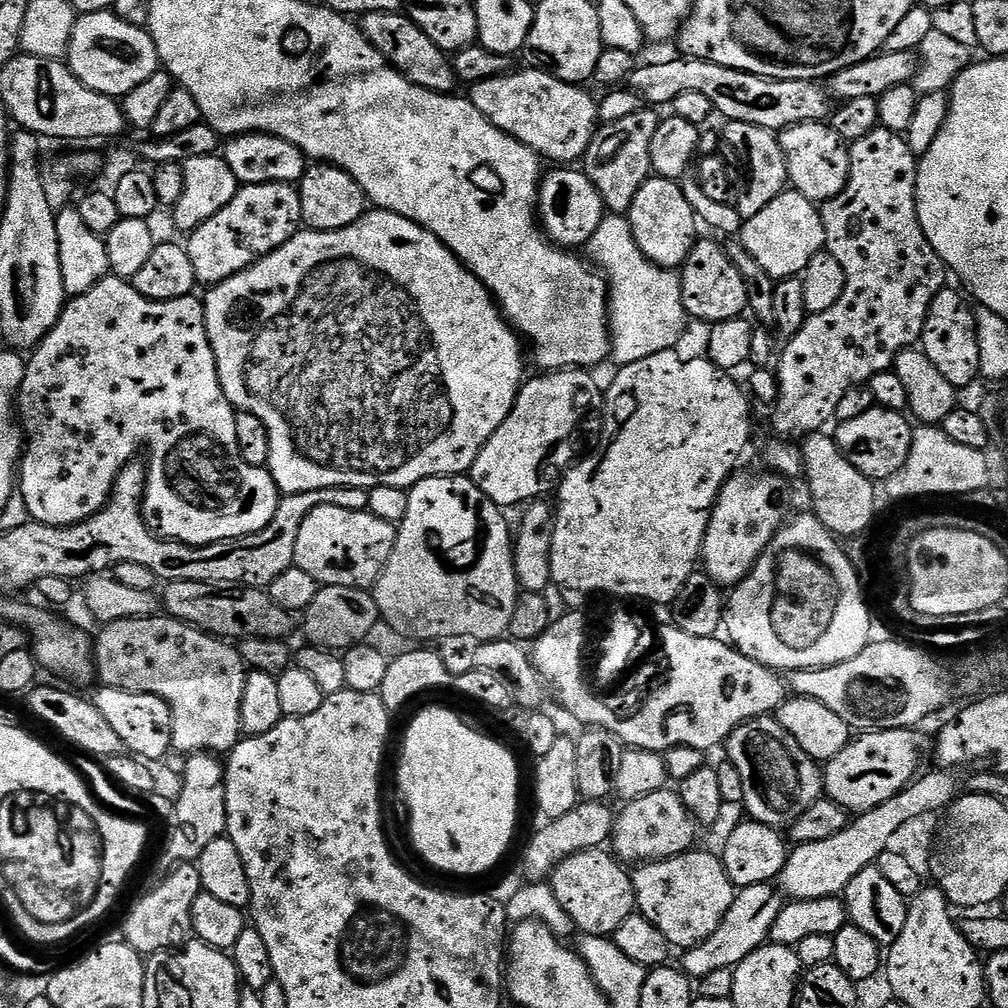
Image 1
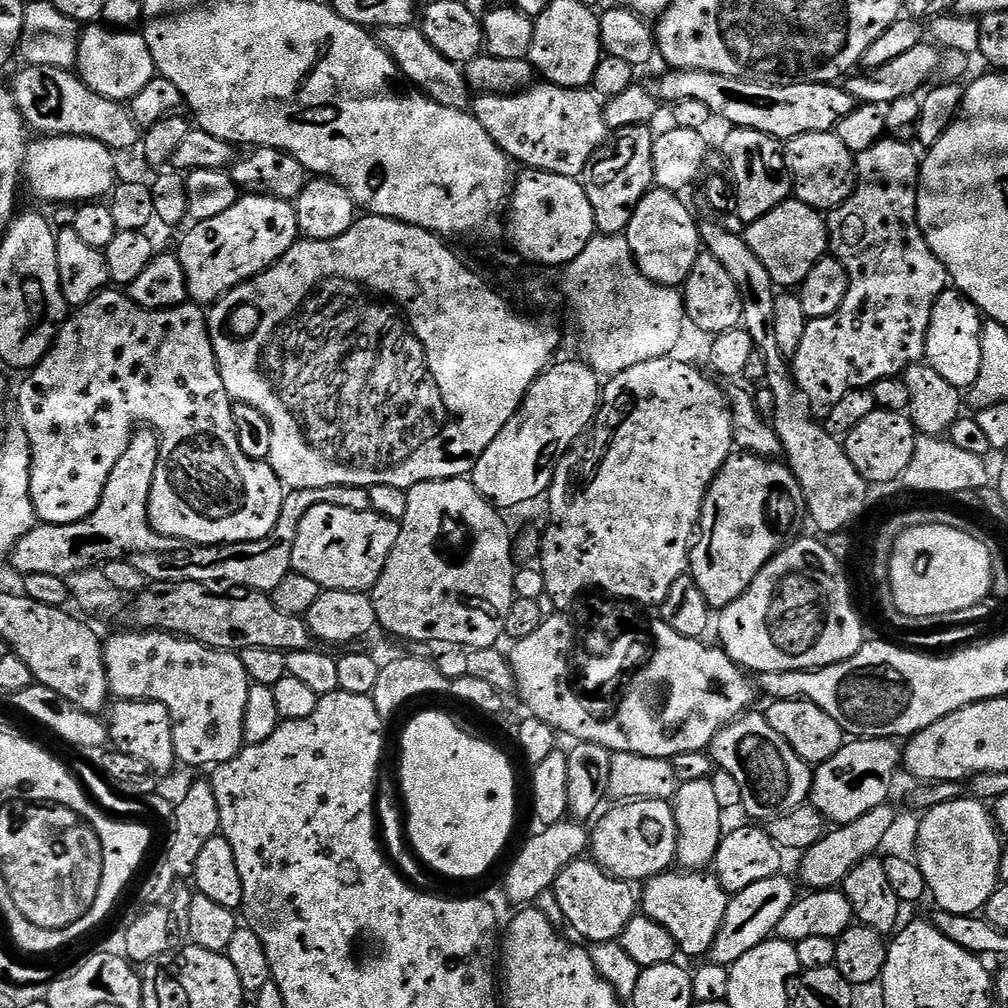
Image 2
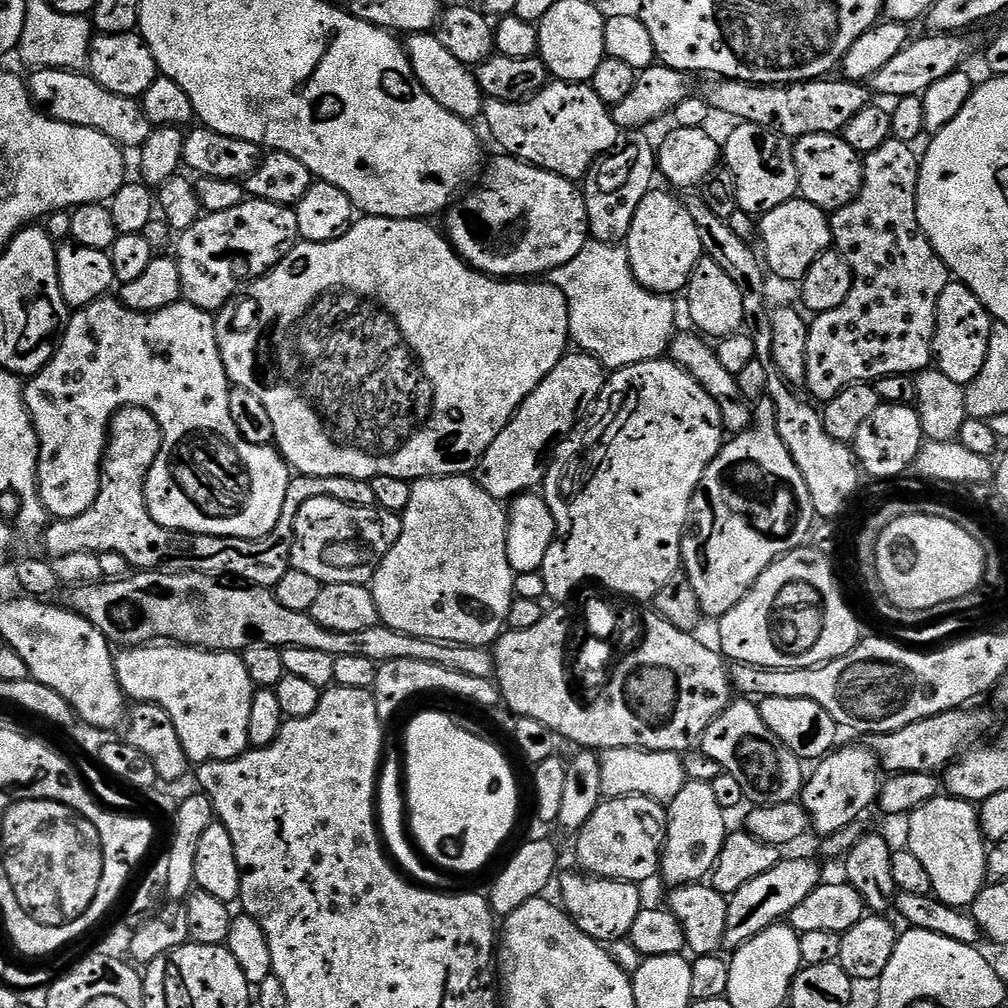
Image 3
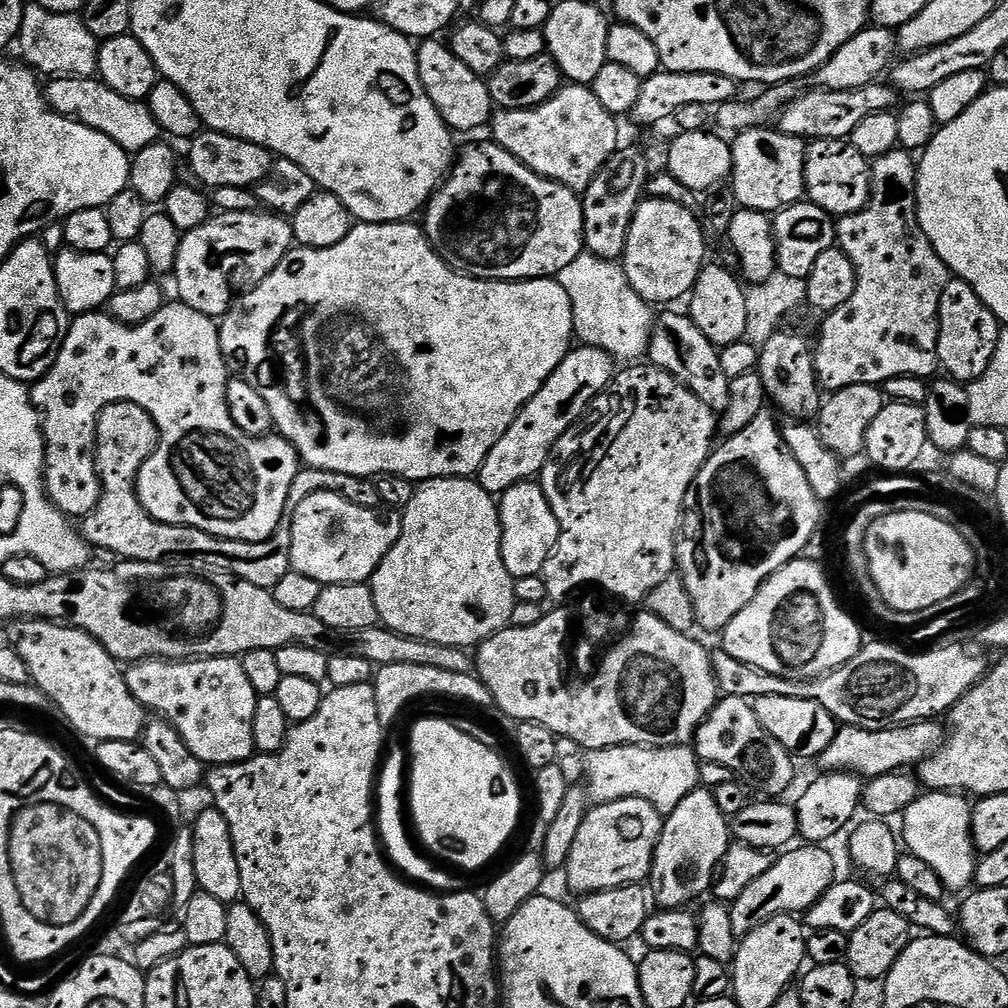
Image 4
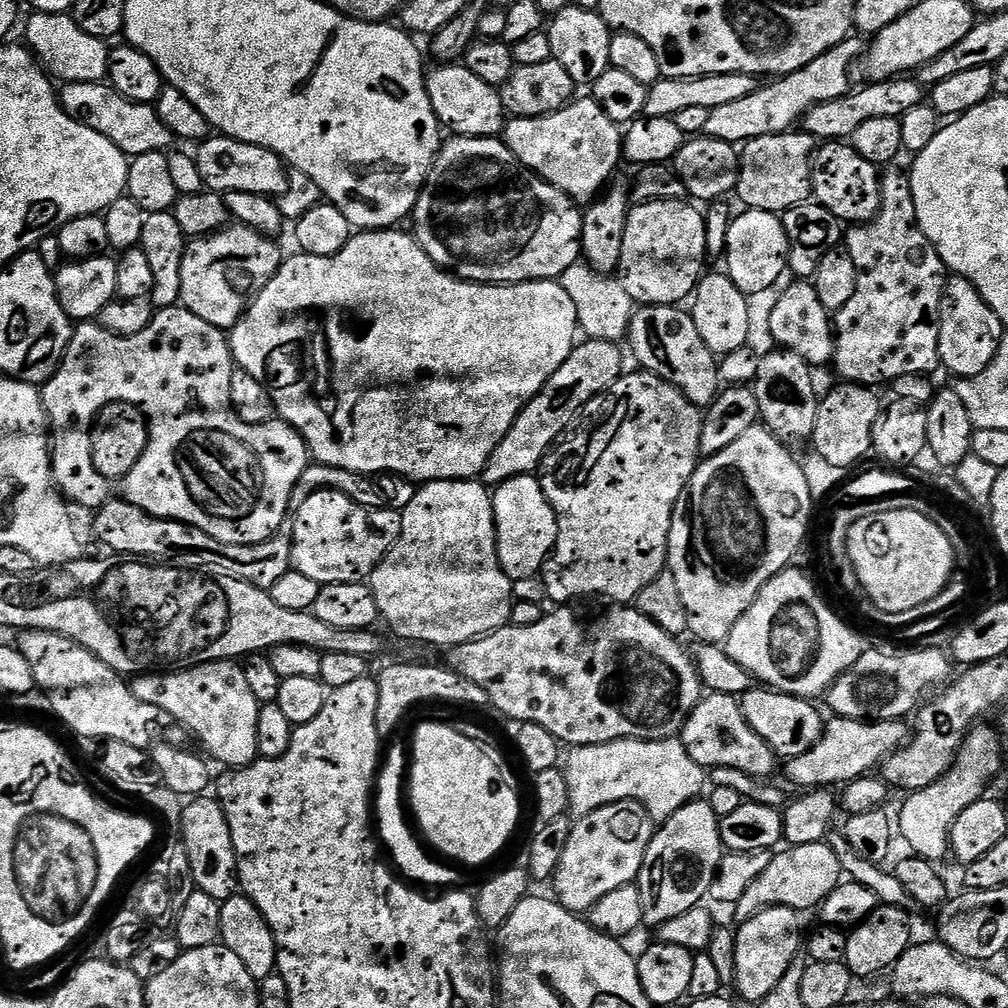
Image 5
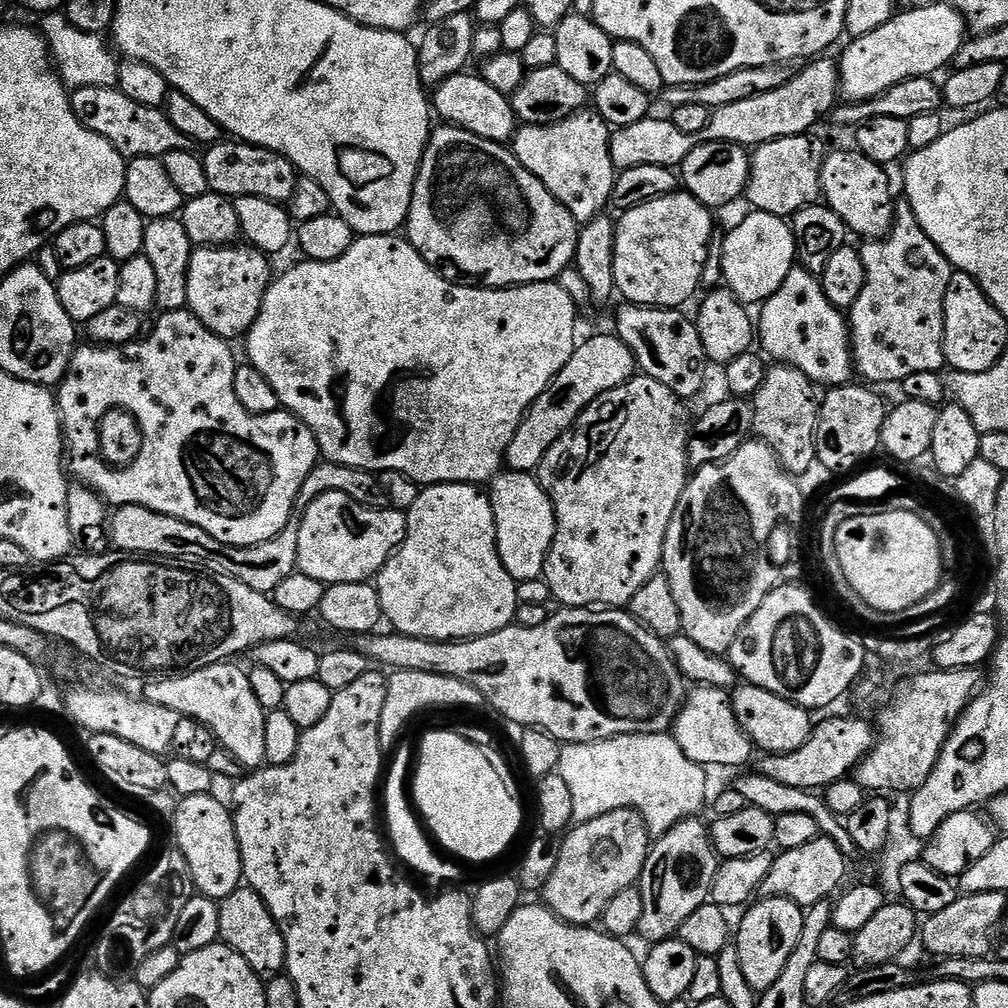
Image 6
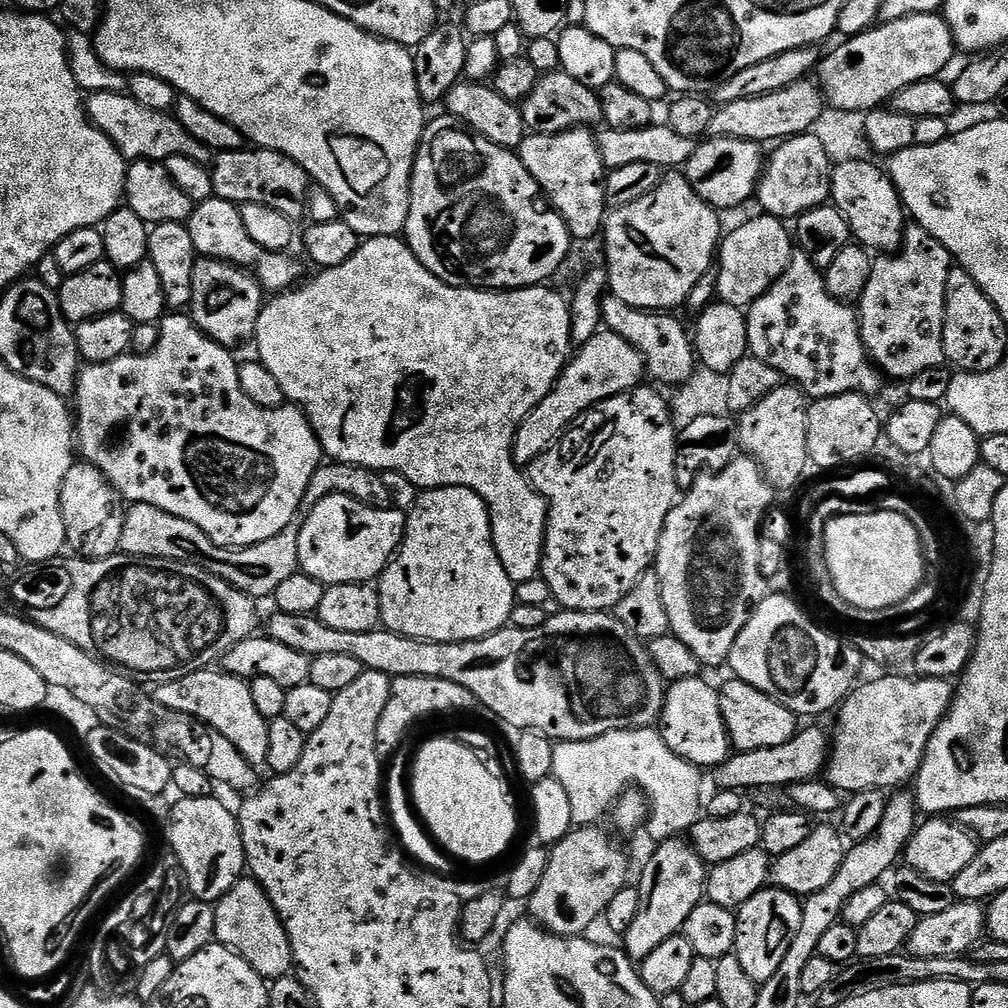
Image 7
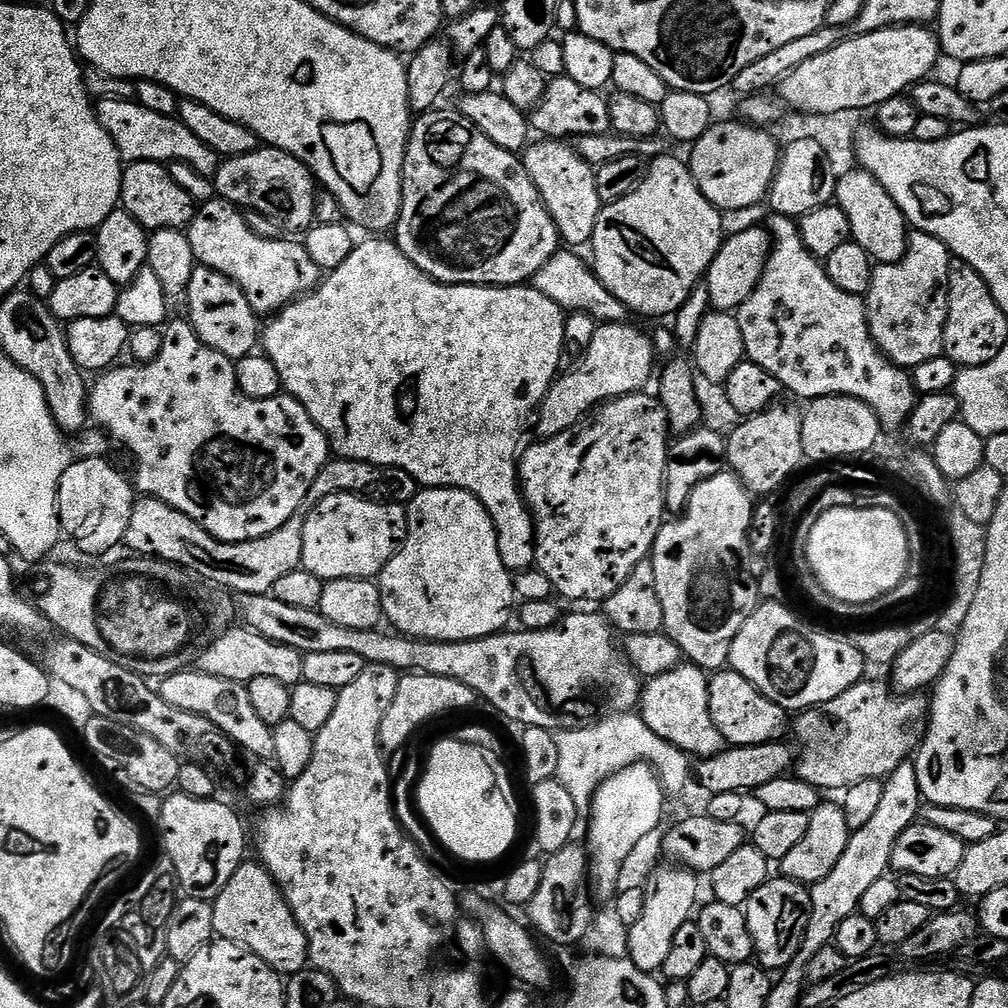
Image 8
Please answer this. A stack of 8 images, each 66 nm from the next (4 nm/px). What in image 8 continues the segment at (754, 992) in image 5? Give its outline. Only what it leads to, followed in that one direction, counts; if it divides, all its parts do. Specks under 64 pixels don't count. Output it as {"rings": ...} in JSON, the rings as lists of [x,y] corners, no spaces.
{"rings":[[[770,878],[749,898],[742,911],[752,939],[752,951],[759,967],[783,970],[796,956],[800,937],[804,935],[809,889],[794,880]]]}

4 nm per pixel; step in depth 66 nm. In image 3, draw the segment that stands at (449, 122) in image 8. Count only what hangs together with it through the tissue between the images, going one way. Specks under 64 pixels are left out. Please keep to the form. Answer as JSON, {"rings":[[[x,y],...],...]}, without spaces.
{"rings":[[[507,154],[497,157],[497,160],[483,165],[482,175],[471,189],[473,192],[469,196],[461,195],[447,209],[443,217],[446,239],[469,268],[486,276],[540,278],[543,272],[544,275],[551,274],[555,268],[570,262],[570,258],[574,258],[574,254],[578,254],[590,239],[584,193],[573,181],[544,168],[536,168],[525,160],[515,160]]]}

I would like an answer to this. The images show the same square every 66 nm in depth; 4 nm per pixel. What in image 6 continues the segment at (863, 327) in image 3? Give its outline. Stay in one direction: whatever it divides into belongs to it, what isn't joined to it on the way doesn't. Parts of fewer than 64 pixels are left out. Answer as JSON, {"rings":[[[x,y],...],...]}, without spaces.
{"rings":[[[906,202],[897,203],[896,218],[892,221],[892,228],[888,235],[880,237],[879,240],[869,240],[861,243],[859,250],[862,266],[866,266],[866,286],[862,286],[862,294],[858,294],[858,302],[854,302],[854,306],[846,316],[852,338],[852,359],[855,371],[859,375],[861,372],[865,376],[863,379],[872,386],[877,386],[876,384],[899,385],[906,378],[910,378],[910,374],[923,374],[926,370],[943,373],[946,368],[944,362],[944,299],[946,298],[946,286],[950,286],[950,278],[954,271],[952,265],[938,250],[938,246],[934,246],[934,242],[930,242],[927,234],[920,229],[920,223],[914,214],[914,210]]]}

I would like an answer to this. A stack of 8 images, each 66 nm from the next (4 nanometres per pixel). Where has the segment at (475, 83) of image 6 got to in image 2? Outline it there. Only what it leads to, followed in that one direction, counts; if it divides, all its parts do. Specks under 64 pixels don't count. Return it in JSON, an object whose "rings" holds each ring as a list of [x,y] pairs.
{"rings":[[[409,26],[406,28],[382,28],[379,29],[378,39],[383,48],[391,52],[396,64],[400,67],[400,74],[431,100],[436,100],[447,108],[467,109],[470,104],[470,89],[468,79],[464,76],[464,69],[461,65],[450,62],[430,46],[430,42],[424,37],[419,27]]]}

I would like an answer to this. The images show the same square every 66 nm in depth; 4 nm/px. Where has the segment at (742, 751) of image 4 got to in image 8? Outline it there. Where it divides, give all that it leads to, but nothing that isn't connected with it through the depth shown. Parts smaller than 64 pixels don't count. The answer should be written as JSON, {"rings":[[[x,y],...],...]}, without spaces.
{"rings":[[[682,662],[666,674],[651,677],[643,685],[638,705],[639,715],[643,716],[646,726],[658,734],[658,738],[682,749],[692,758],[717,756],[726,747],[718,726],[714,726],[714,720],[710,718],[709,679],[709,673],[704,669]]]}

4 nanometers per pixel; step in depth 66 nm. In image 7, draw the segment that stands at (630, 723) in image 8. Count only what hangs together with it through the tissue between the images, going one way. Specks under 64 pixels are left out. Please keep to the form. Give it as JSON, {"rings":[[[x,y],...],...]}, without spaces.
{"rings":[[[655,727],[627,728],[626,730],[613,730],[602,734],[598,738],[589,740],[562,740],[554,747],[554,766],[552,775],[558,782],[562,782],[562,790],[570,797],[570,818],[576,826],[596,826],[600,819],[609,815],[610,809],[620,799],[620,795],[633,788],[648,797],[650,809],[646,821],[646,832],[653,836],[653,841],[677,839],[702,819],[702,796],[700,800],[701,769],[695,764],[686,762],[660,737]]]}

